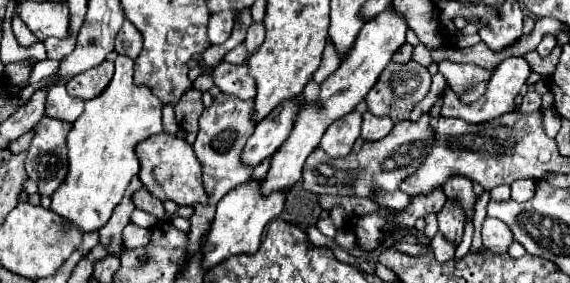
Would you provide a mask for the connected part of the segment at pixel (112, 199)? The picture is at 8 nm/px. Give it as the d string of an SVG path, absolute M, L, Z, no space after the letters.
M118 55L114 65L116 71L108 87L92 101L86 101L84 113L72 123L72 131L68 133L68 177L66 183L52 195L52 211L78 225L82 231L98 231L108 223L112 209L124 197L130 179L140 171L138 157L134 155L136 145L150 135L162 133L162 101L152 93L150 87L134 83L134 59L128 55Z

